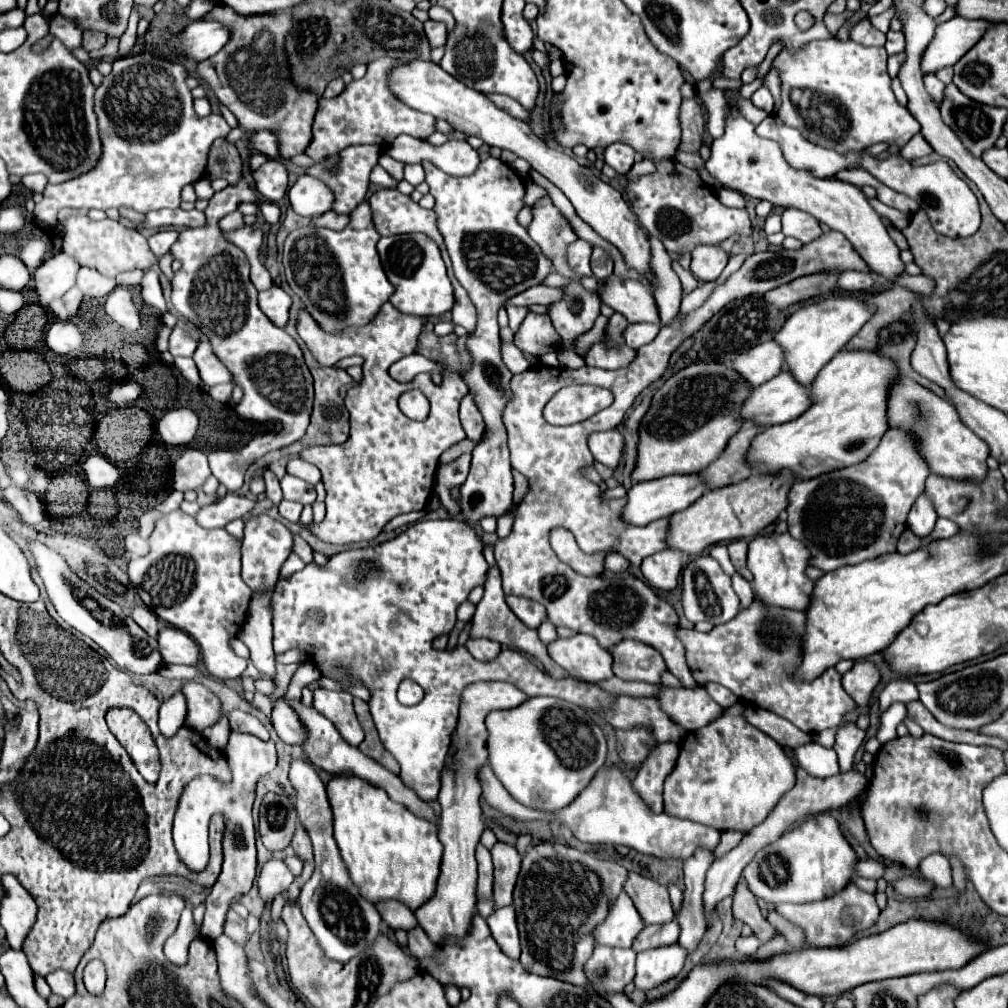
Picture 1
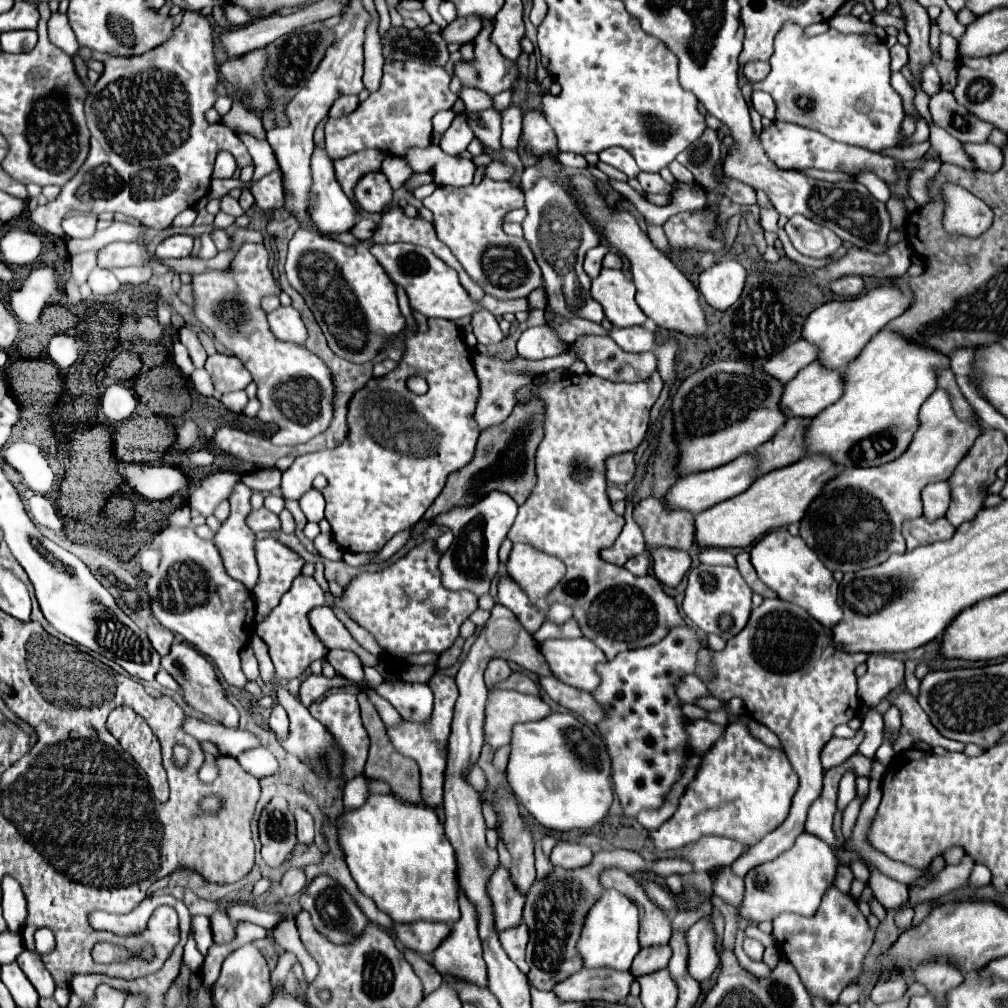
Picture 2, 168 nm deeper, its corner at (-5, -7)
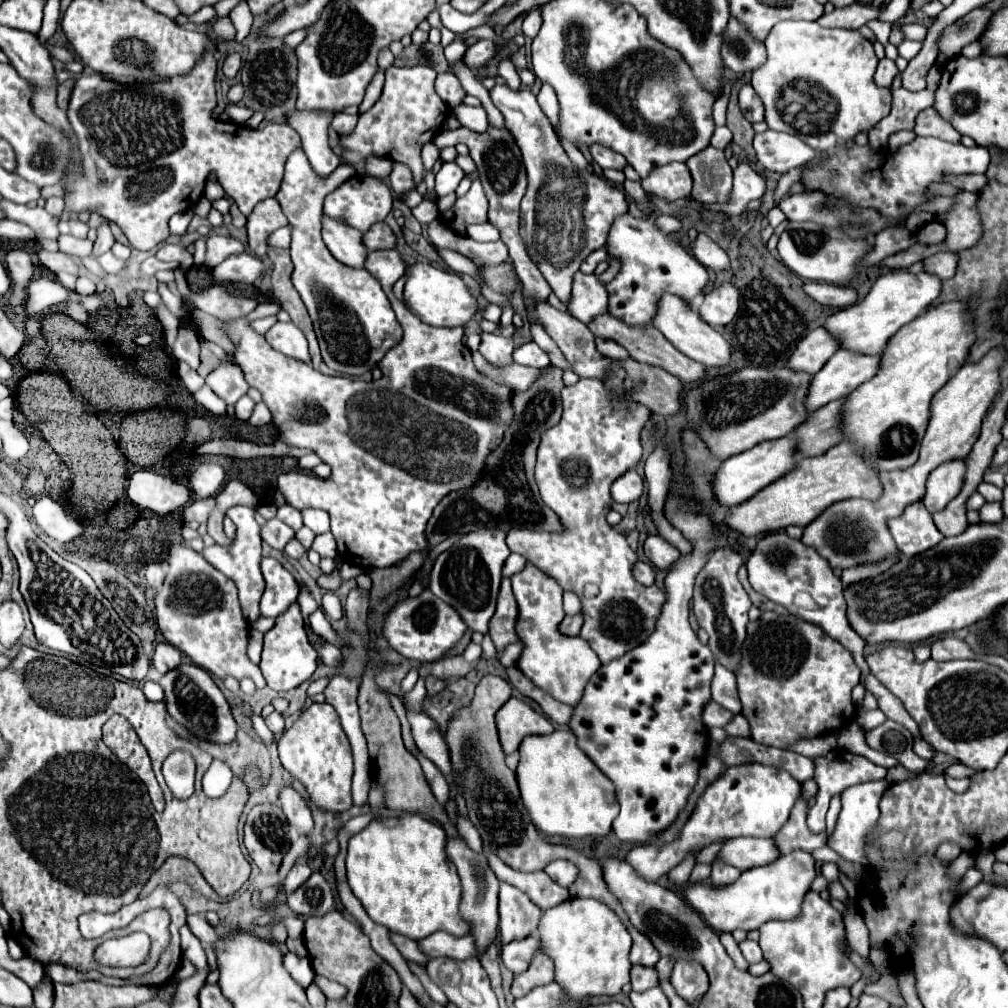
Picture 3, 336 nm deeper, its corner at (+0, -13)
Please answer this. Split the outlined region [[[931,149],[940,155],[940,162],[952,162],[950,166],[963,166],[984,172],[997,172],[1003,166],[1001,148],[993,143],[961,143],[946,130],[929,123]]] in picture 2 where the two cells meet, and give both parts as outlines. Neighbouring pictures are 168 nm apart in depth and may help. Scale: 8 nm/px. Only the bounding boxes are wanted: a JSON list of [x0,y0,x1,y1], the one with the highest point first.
[[929,122,975,169],[962,143,1003,172]]

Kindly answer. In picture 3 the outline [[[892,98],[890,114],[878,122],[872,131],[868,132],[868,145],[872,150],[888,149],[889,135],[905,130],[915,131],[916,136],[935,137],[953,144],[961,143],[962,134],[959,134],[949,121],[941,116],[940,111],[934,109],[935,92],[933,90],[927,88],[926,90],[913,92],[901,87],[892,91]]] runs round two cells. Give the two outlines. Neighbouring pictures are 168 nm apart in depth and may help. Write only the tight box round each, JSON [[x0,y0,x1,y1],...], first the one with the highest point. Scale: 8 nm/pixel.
[[868,87,935,151],[914,107,962,144]]

